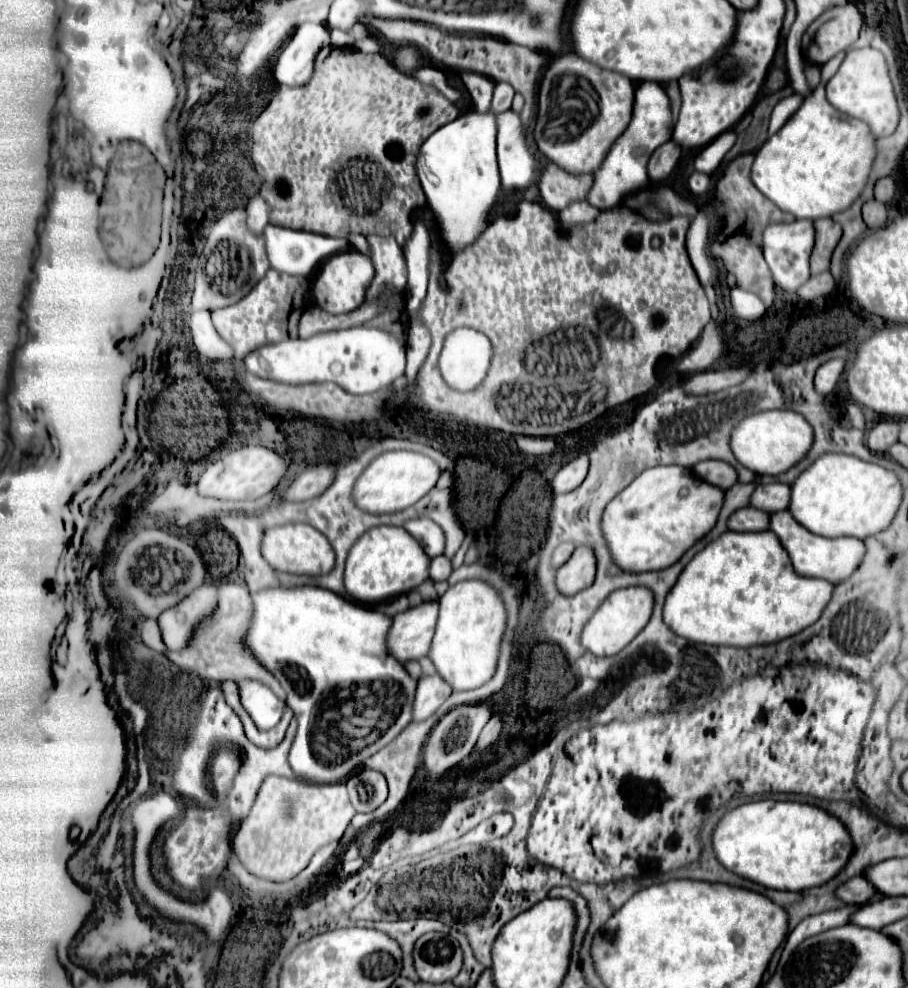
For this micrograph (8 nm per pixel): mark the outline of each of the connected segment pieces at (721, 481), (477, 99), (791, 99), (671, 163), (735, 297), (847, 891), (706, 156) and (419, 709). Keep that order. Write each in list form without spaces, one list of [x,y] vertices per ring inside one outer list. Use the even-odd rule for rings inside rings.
[[[702,460],[692,466],[692,472],[704,482],[722,490],[728,490],[738,480],[736,470],[728,462],[722,462],[722,460]]]
[[[464,72],[462,80],[464,80],[464,84],[466,84],[466,88],[474,100],[476,110],[480,110],[480,112],[488,110],[490,100],[492,100],[492,92],[494,92],[494,82],[486,76],[472,74],[472,72]]]
[[[792,94],[792,96],[786,96],[782,98],[774,110],[772,110],[772,116],[770,116],[770,134],[778,132],[780,126],[784,126],[784,122],[800,108],[804,98],[800,98],[800,94]]]
[[[668,142],[668,146],[660,146],[652,158],[650,158],[650,164],[648,164],[648,176],[650,180],[654,182],[660,182],[660,180],[666,180],[672,170],[676,168],[680,160],[680,146],[676,146],[676,142]]]
[[[738,286],[730,290],[730,304],[732,304],[734,316],[742,320],[756,320],[766,312],[764,302],[754,292],[742,290]]]
[[[856,876],[856,878],[850,878],[848,882],[840,884],[834,894],[836,894],[836,898],[844,900],[846,904],[862,906],[876,894],[876,888],[870,882],[866,882],[864,876]]]
[[[732,130],[718,136],[712,144],[701,150],[694,162],[695,170],[709,175],[714,173],[721,166],[726,152],[734,146],[734,142],[736,142],[736,134]]]
[[[422,676],[418,680],[416,698],[412,704],[412,720],[426,720],[430,718],[440,704],[452,694],[452,688],[438,676]]]

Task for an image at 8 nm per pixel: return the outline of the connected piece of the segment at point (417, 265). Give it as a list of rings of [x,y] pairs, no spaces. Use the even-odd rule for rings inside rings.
[[[420,220],[414,226],[414,232],[410,240],[404,244],[404,256],[408,266],[408,302],[406,308],[410,314],[414,314],[420,306],[420,302],[426,296],[428,286],[428,246],[430,246],[430,226],[426,220]]]

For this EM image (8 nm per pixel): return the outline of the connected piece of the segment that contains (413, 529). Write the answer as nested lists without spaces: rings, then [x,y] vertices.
[[[414,518],[414,520],[408,520],[404,524],[404,528],[420,542],[420,546],[424,548],[424,552],[434,558],[436,554],[442,554],[444,550],[444,532],[442,528],[428,520],[428,518]]]

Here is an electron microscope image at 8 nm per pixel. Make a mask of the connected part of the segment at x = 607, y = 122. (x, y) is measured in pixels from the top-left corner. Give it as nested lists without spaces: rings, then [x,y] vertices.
[[[560,54],[546,68],[538,88],[538,116],[534,140],[538,150],[556,166],[584,174],[594,172],[612,142],[626,130],[632,114],[634,86],[630,78],[600,70],[576,54]]]

